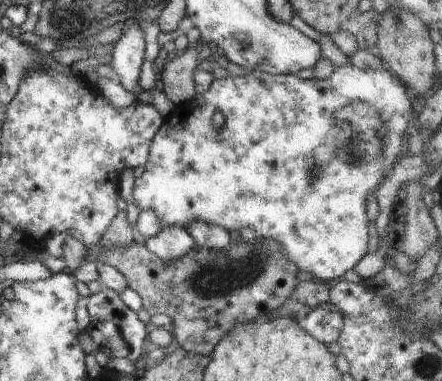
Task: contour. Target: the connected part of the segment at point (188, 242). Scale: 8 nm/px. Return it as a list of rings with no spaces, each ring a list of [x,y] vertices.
[[[165,226],[160,232],[148,240],[143,240],[147,250],[150,250],[160,260],[176,260],[188,256],[194,250],[196,242],[185,228]]]

